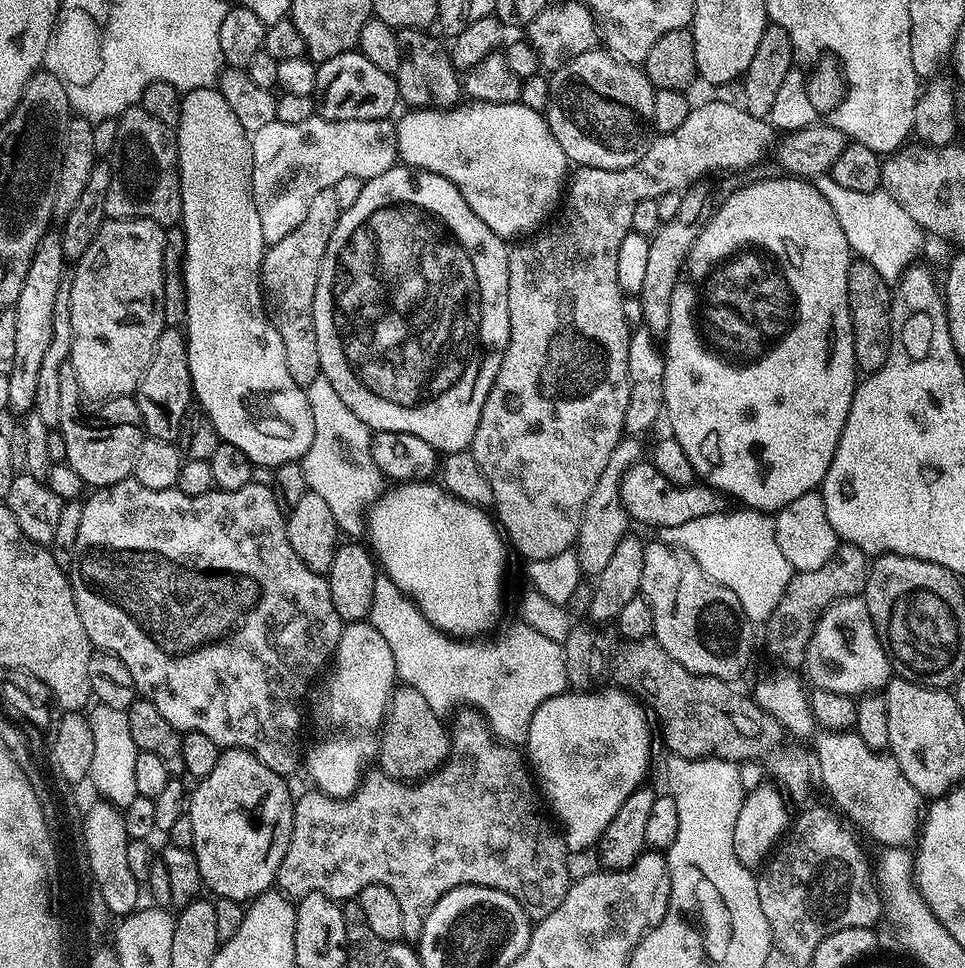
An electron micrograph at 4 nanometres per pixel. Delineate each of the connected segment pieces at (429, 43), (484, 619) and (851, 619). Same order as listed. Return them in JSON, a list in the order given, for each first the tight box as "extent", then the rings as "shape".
[{"extent":[394,28,462,109],"shape":[[[401,28],[397,31],[400,65],[394,75],[400,88],[400,100],[413,109],[455,108],[462,100],[462,80],[452,65],[452,53],[445,41],[432,34],[422,28]]]},{"extent":[366,482,509,638],"shape":[[[400,482],[395,486],[389,487],[387,491],[376,497],[374,503],[366,512],[366,536],[368,532],[367,543],[382,569],[383,575],[400,587],[401,592],[410,597],[420,608],[420,613],[424,615],[430,623],[440,632],[447,632],[453,638],[480,638],[483,632],[488,632],[500,620],[500,611],[504,608],[504,567],[508,564],[509,545],[498,527],[497,521],[491,515],[488,516],[483,507],[471,504],[465,500],[460,500],[453,492],[439,483],[433,482]]]},{"extent":[803,595,893,698],"shape":[[[863,595],[836,600],[823,612],[803,654],[803,664],[812,679],[812,688],[834,690],[834,694],[860,698],[865,694],[879,693],[887,687],[893,675],[892,663],[888,661],[874,630],[874,622]]]}]

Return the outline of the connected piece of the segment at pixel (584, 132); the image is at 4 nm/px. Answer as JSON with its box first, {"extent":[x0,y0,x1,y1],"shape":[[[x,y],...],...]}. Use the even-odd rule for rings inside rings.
{"extent":[546,50,657,170],"shape":[[[593,50],[578,54],[578,58],[551,73],[548,85],[550,102],[546,119],[554,138],[558,138],[558,146],[562,146],[573,165],[581,168],[618,170],[634,166],[634,162],[638,162],[642,154],[646,154],[654,139],[652,123],[657,89],[652,87],[647,74],[637,65],[624,64],[607,50]]]}

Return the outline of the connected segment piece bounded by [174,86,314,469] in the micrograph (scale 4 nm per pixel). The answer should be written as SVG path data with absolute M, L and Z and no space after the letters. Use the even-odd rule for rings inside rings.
M213 86L210 88L195 88L189 92L183 93L181 102L181 118L179 124L174 128L176 137L176 149L180 151L180 189L182 190L182 214L180 215L184 237L186 238L186 250L184 251L184 285L186 286L186 339L188 342L188 361L190 362L190 378L192 379L192 394L195 403L204 409L204 413L210 418L210 422L214 422L214 430L218 430L221 441L225 444L233 444L238 446L238 450L242 450L242 454L246 454L246 458L252 460L253 465L261 464L272 468L279 468L282 464L291 464L293 462L303 461L305 454L310 450L310 442L314 442L314 417L310 414L310 402L305 389L298 386L298 382L294 382L294 378L290 378L290 370L286 370L286 353L282 351L282 338L278 338L278 330L274 330L274 326L269 322L268 317L264 315L264 294L260 287L260 267L264 261L266 245L262 238L262 218L258 218L258 206L254 206L254 194L252 193L252 141L249 133L244 131L242 122L238 122L238 117L234 114L234 110L230 110L230 105L226 103L226 98L222 98L219 87Z

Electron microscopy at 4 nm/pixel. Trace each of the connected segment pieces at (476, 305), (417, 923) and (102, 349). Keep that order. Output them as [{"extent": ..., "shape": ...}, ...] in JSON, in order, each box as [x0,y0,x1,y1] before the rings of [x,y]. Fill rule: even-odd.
[{"extent":[314,166,510,453],"shape":[[[397,166],[386,170],[386,174],[378,174],[378,178],[364,181],[362,194],[354,201],[354,206],[343,209],[338,218],[338,226],[334,226],[334,234],[330,234],[330,246],[326,246],[318,290],[314,290],[314,334],[318,334],[318,358],[320,371],[334,386],[338,398],[358,414],[358,418],[370,430],[376,432],[405,432],[414,434],[414,438],[422,438],[437,453],[465,451],[474,438],[474,430],[478,430],[478,422],[482,418],[482,406],[486,402],[486,394],[490,394],[490,386],[494,386],[494,378],[502,366],[504,351],[510,338],[510,314],[508,313],[508,253],[510,251],[505,237],[494,234],[474,210],[462,198],[458,189],[446,178],[433,172],[421,172],[407,166]]]},{"extent":[275,706,570,942],"shape":[[[472,706],[461,707],[452,718],[452,724],[450,720],[450,751],[448,758],[435,772],[415,782],[405,782],[393,780],[383,770],[375,770],[376,772],[370,773],[369,776],[367,773],[361,779],[355,791],[347,798],[328,796],[327,793],[319,790],[311,790],[312,792],[304,792],[301,796],[298,796],[292,810],[290,842],[288,843],[286,854],[276,871],[275,887],[289,898],[299,898],[311,892],[321,892],[330,897],[331,900],[343,902],[359,897],[361,890],[371,884],[390,886],[390,891],[394,893],[394,898],[398,898],[398,906],[402,906],[403,939],[408,942],[419,941],[430,910],[444,895],[458,886],[466,886],[467,884],[486,886],[487,888],[502,890],[506,894],[510,894],[510,898],[514,898],[523,906],[529,921],[539,922],[545,920],[550,914],[554,914],[554,910],[558,910],[558,906],[562,906],[562,902],[568,893],[568,885],[570,883],[568,859],[570,859],[570,853],[564,847],[563,835],[557,829],[556,832],[552,829],[553,821],[547,815],[544,817],[540,813],[539,806],[536,805],[538,788],[534,783],[533,773],[530,771],[525,757],[521,753],[519,756],[516,753],[519,751],[513,745],[497,738],[492,729],[489,728],[488,721],[480,715],[476,708]]]},{"extent":[70,218,165,402],"shape":[[[115,218],[105,219],[104,225],[98,230],[94,242],[82,254],[82,258],[75,261],[76,273],[70,276],[72,289],[70,290],[70,326],[72,327],[72,355],[70,363],[74,366],[74,374],[78,378],[78,386],[81,393],[89,401],[103,402],[113,400],[119,396],[132,396],[136,387],[140,384],[142,374],[146,366],[150,366],[150,358],[154,354],[154,342],[158,334],[165,328],[164,307],[164,233],[165,229],[152,220],[117,220]]]}]

